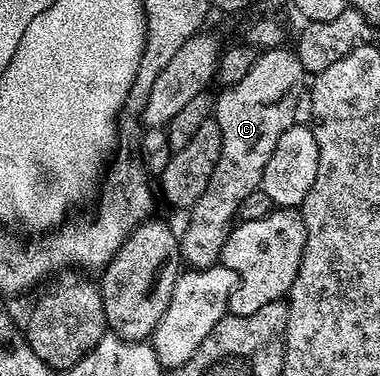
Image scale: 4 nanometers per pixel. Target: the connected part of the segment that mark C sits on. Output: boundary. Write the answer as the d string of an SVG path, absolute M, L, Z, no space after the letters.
M265 49L242 80L219 91L214 117L222 128L222 152L214 176L206 184L206 192L187 211L188 227L178 238L181 259L197 271L207 270L221 261L228 234L237 221L236 213L241 213L250 192L261 189L266 164L278 140L282 140L282 132L297 125L296 109L300 97L306 94L306 71L297 53L284 49Z

